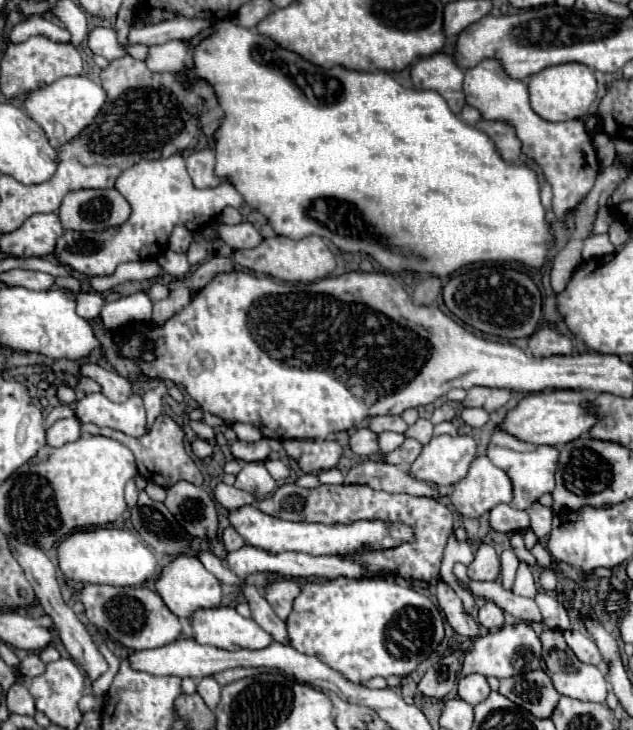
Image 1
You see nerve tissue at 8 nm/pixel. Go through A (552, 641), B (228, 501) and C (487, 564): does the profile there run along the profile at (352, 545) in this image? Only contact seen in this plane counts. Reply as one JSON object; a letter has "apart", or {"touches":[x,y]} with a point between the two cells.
{"A":"apart","B":{"touches":[242,506]},"C":"apart"}

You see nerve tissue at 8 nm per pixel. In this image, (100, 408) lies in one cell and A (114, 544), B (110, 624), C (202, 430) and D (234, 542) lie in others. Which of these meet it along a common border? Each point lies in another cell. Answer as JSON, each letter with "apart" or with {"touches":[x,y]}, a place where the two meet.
{"A":"apart","B":"apart","C":"apart","D":"apart"}

